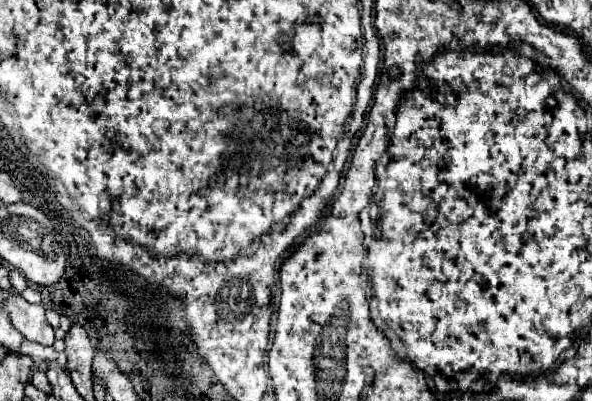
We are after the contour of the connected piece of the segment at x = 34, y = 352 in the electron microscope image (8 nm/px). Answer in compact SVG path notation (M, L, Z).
M23 341L19 353L23 355L29 355L33 359L35 365L39 365L41 361L57 361L59 365L65 365L65 353L57 353L53 347L45 347L45 345L39 345L39 343L33 343L33 341Z

